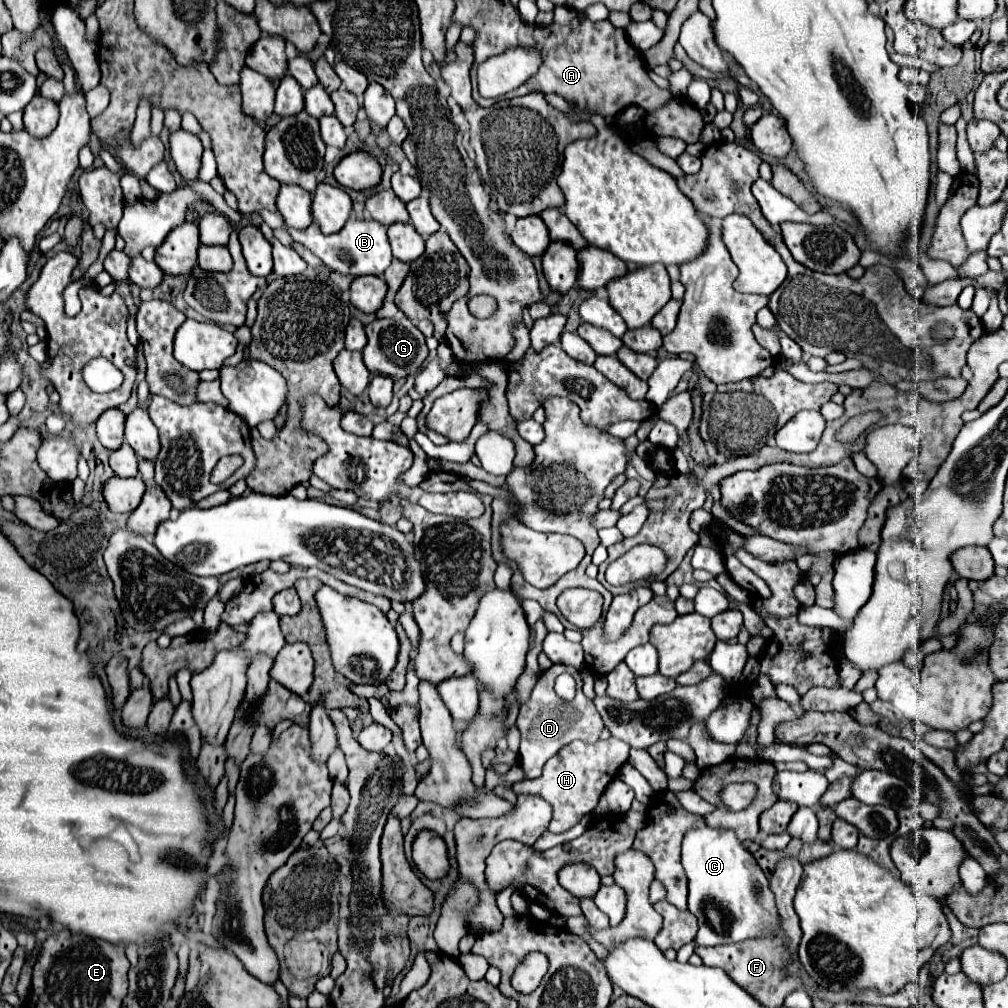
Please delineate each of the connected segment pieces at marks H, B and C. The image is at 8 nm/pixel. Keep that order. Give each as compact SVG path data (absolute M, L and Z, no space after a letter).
M609 737L605 741L599 739L597 743L591 743L591 745L583 741L575 741L545 763L543 775L539 779L527 779L527 781L515 783L513 789L517 795L531 793L531 795L541 795L545 801L549 801L553 805L553 819L549 823L549 831L563 833L571 829L583 815L595 809L595 805L599 803L599 797L603 795L607 785L615 779L619 767L627 761L627 757L629 757L627 743L615 737Z
M261 211L261 217L265 219L265 223L271 229L285 229L293 241L305 245L313 255L317 255L329 269L341 273L341 275L353 275L353 277L361 277L361 275L383 275L385 269L391 265L391 247L387 241L387 227L373 221L373 219L349 219L345 223L345 227L339 233L331 233L325 235L321 233L317 221L313 221L307 229L291 229L285 225L283 217L279 213L271 213L271 211Z
M691 827L683 837L683 867L689 879L689 911L699 919L699 933L693 941L693 947L715 947L725 943L737 943L759 933L767 933L779 917L775 917L775 899L769 889L769 881L759 869L755 857L743 847L737 833L731 829L713 829L713 827Z

